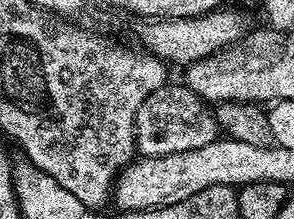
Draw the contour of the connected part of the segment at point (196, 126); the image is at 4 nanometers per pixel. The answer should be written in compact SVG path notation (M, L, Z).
M167 83L159 91L147 95L133 120L133 143L143 157L162 157L183 151L195 151L218 140L219 126L210 106L184 84Z

